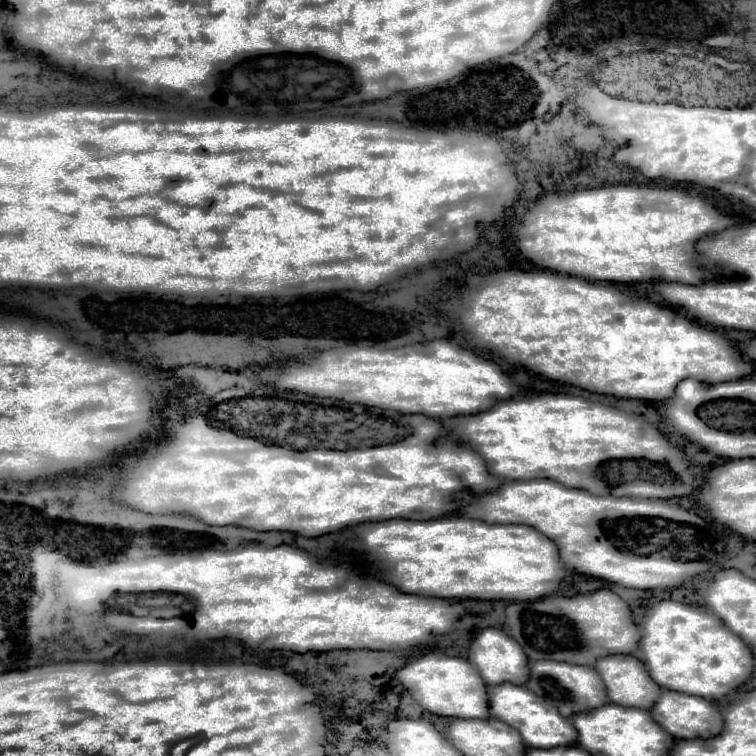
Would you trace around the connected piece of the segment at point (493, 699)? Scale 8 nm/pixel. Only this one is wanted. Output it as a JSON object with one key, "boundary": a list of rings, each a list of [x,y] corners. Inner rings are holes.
{"boundary":[[[504,683],[504,685],[490,687],[488,693],[490,693],[490,713],[496,719],[518,729],[528,747],[552,749],[556,745],[574,745],[576,743],[576,729],[572,729],[572,721],[562,717],[558,713],[558,709],[552,709],[548,703],[544,703],[534,693],[528,693],[526,687]]]}

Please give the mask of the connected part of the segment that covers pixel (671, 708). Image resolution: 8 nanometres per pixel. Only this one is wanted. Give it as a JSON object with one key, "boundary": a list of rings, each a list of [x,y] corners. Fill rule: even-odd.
{"boundary":[[[662,691],[650,713],[674,739],[710,739],[724,727],[718,707],[678,691]]]}

